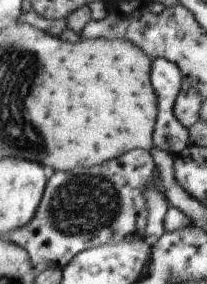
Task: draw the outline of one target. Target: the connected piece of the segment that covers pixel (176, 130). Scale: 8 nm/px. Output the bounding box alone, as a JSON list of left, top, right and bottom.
[150,59,188,157]

